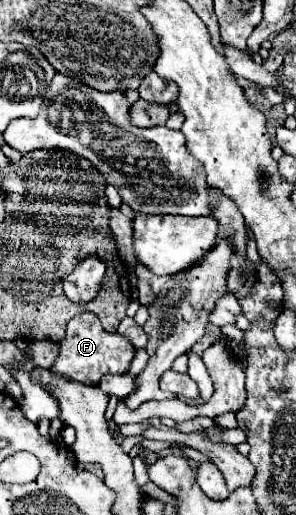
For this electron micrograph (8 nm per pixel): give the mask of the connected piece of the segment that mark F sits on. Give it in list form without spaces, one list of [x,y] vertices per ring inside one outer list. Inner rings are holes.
[[[91,312],[75,316],[67,324],[65,338],[61,340],[61,352],[49,368],[67,380],[75,380],[87,386],[97,386],[105,374],[125,374],[135,356],[135,348],[121,334],[111,334],[103,330],[99,318]]]

